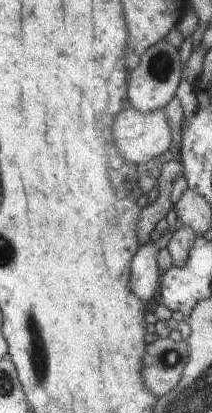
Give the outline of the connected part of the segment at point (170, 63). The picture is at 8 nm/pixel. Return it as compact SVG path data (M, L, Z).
M165 40L152 45L142 55L142 60L138 63L138 66L127 71L126 95L132 109L136 109L140 113L152 113L156 109L167 106L180 85L182 71L183 62L178 48Z

